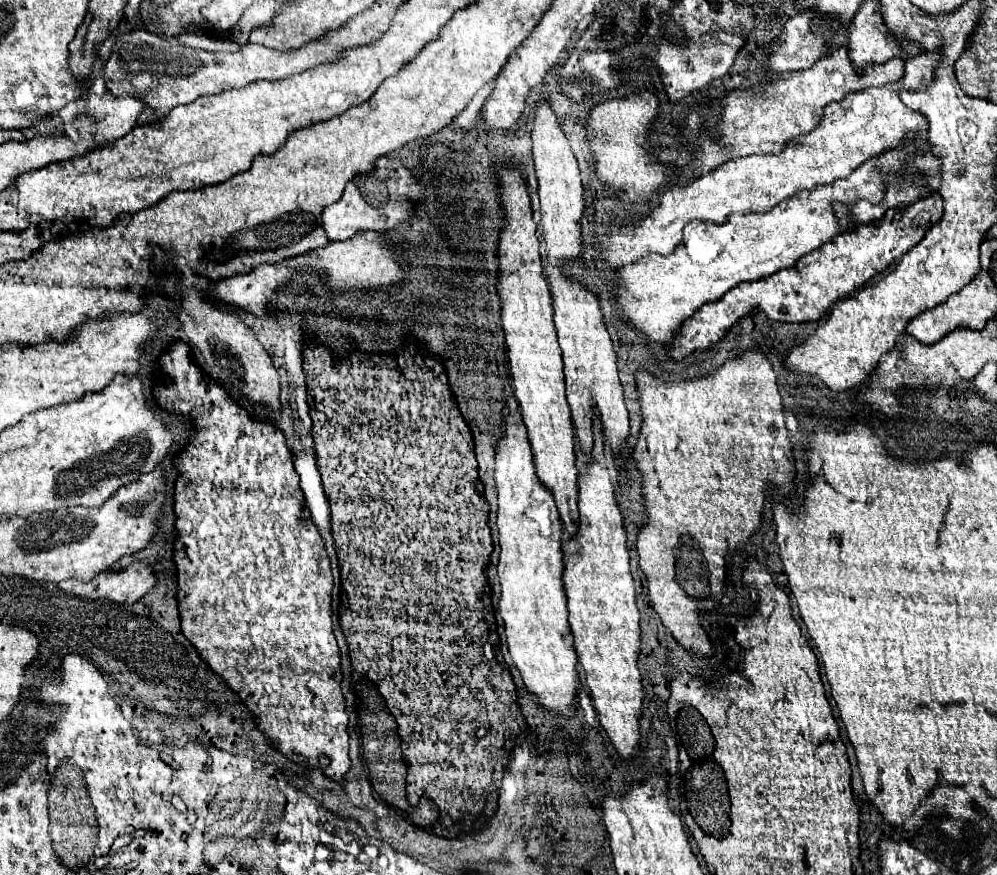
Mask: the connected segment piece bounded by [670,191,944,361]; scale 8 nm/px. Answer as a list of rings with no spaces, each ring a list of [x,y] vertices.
[[[934,191],[932,195],[922,197],[906,207],[888,209],[878,221],[858,225],[852,231],[838,235],[832,243],[826,243],[820,249],[804,255],[800,263],[790,269],[782,269],[764,279],[748,281],[730,289],[722,299],[704,305],[700,311],[694,313],[694,317],[682,323],[680,335],[674,337],[670,345],[670,355],[682,361],[692,351],[708,349],[730,329],[730,325],[734,325],[742,315],[746,315],[754,307],[762,309],[772,321],[802,323],[826,317],[836,301],[846,299],[850,293],[864,287],[864,283],[868,283],[876,273],[882,273],[898,257],[902,257],[916,243],[920,243],[924,233],[942,219],[942,211],[942,197]]]

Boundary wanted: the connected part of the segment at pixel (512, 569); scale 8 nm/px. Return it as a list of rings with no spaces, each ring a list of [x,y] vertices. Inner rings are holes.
[[[508,403],[502,407],[502,431],[504,437],[496,441],[494,447],[494,483],[498,491],[498,531],[500,531],[500,563],[498,577],[502,585],[500,597],[500,615],[506,625],[508,649],[514,665],[518,667],[524,685],[530,693],[536,695],[538,703],[546,709],[556,709],[564,715],[570,715],[574,705],[574,695],[578,691],[578,659],[572,647],[572,631],[568,623],[566,595],[562,589],[562,521],[558,507],[554,503],[552,491],[536,475],[534,453],[530,439],[522,421],[520,409],[510,409]]]

